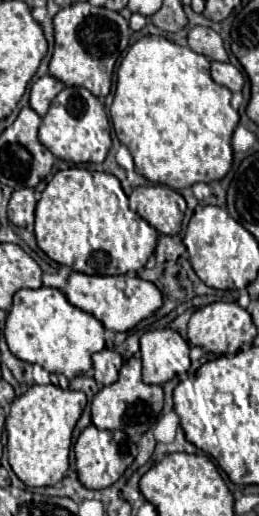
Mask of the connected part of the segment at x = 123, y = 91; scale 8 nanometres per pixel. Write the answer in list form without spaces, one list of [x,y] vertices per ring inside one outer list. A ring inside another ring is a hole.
[[[161,36],[137,40],[119,64],[115,98],[109,112],[117,138],[133,154],[135,170],[153,184],[181,190],[197,182],[221,180],[231,168],[231,136],[239,122],[239,114],[231,106],[231,92],[211,80],[209,60],[187,46],[179,46]]]

